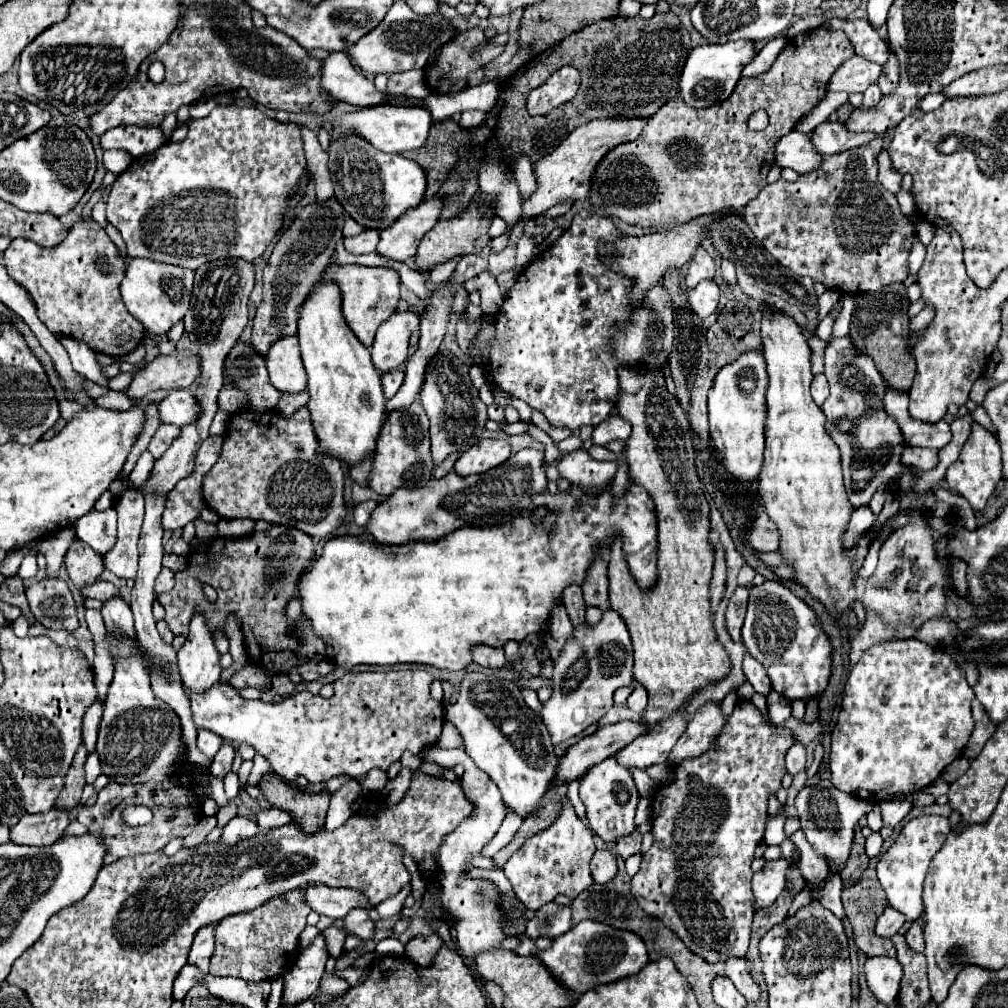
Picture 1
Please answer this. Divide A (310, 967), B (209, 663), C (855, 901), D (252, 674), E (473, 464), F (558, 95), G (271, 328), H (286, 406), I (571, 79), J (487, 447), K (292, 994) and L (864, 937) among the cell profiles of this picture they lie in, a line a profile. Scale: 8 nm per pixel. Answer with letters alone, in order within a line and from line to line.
A K
B
C L
D
E J
F I
G
H

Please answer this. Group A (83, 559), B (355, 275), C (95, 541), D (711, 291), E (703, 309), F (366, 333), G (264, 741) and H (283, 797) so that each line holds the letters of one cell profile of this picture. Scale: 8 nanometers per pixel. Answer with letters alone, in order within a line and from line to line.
A
B F
C
D E
G
H

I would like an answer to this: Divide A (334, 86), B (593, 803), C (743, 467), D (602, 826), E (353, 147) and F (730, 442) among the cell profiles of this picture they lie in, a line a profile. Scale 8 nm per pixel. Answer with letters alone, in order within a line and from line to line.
A
B D
C F
E

